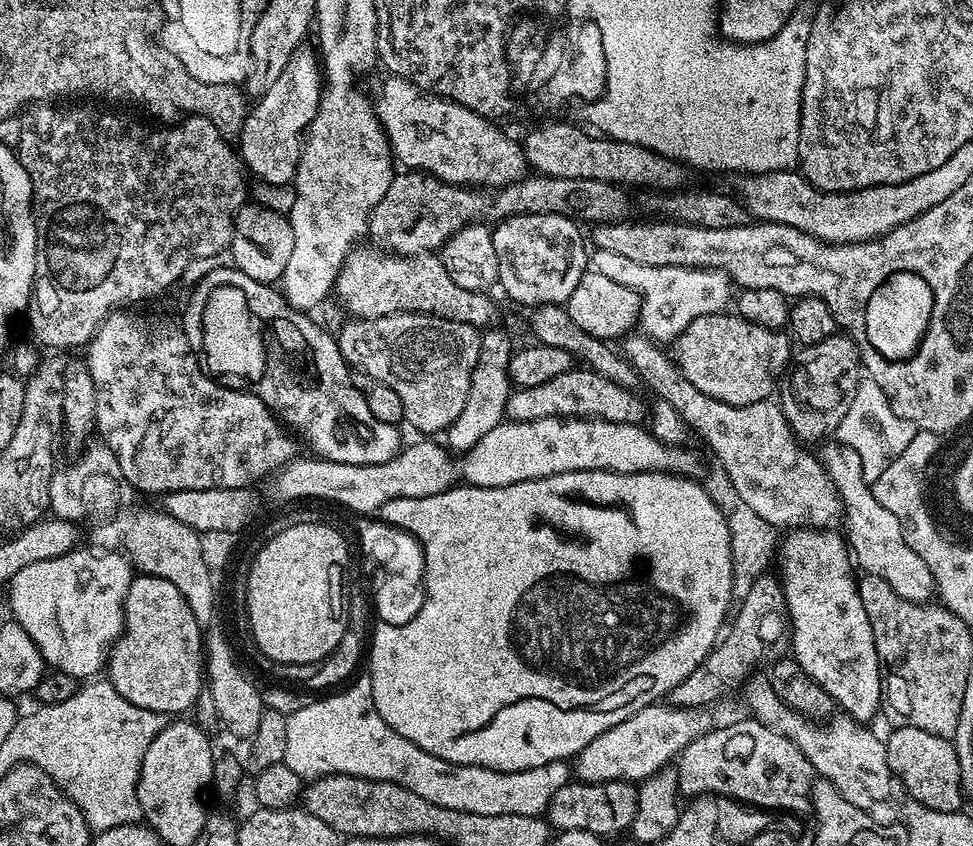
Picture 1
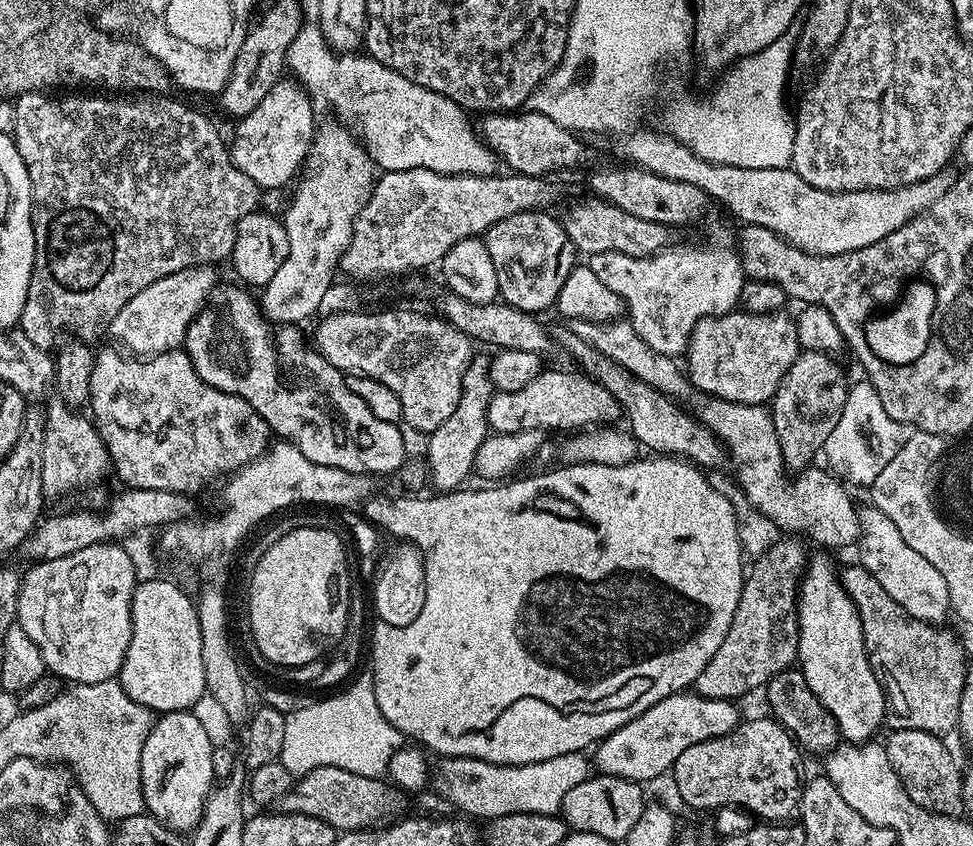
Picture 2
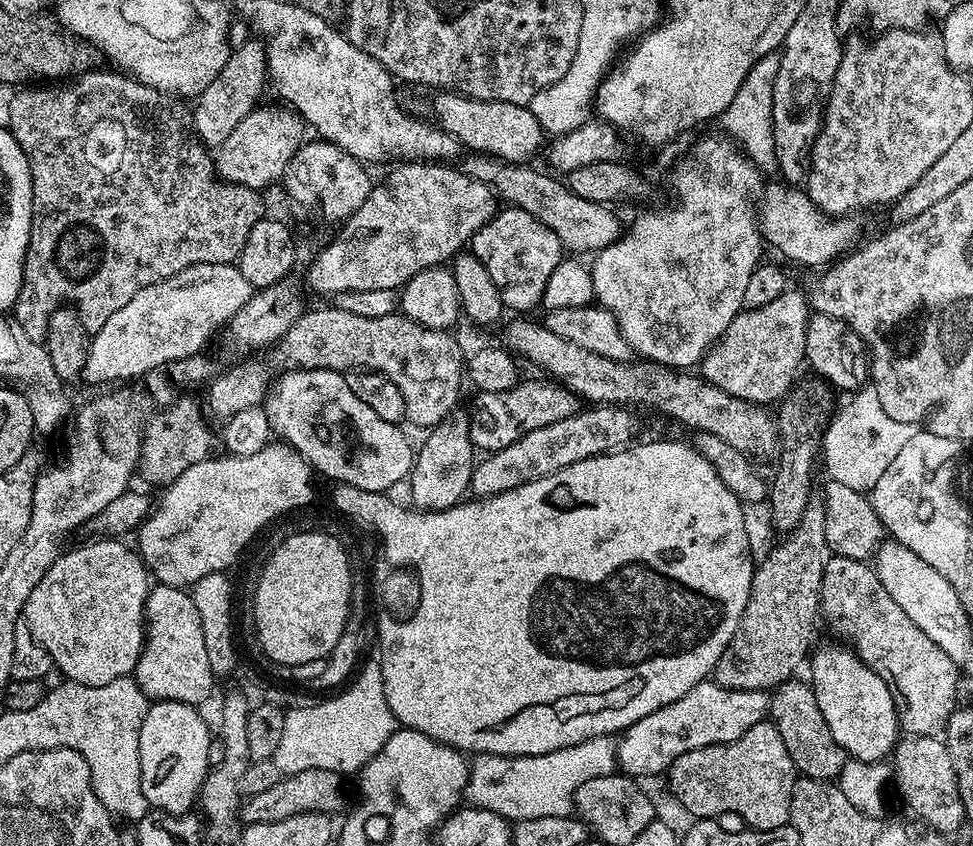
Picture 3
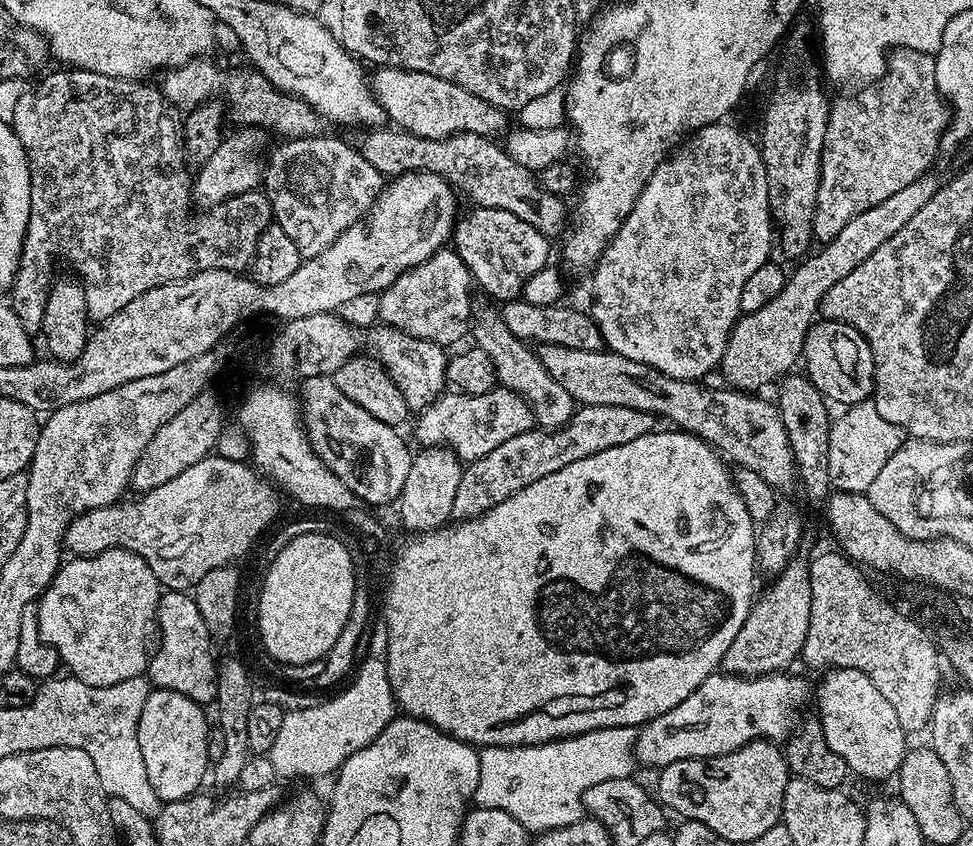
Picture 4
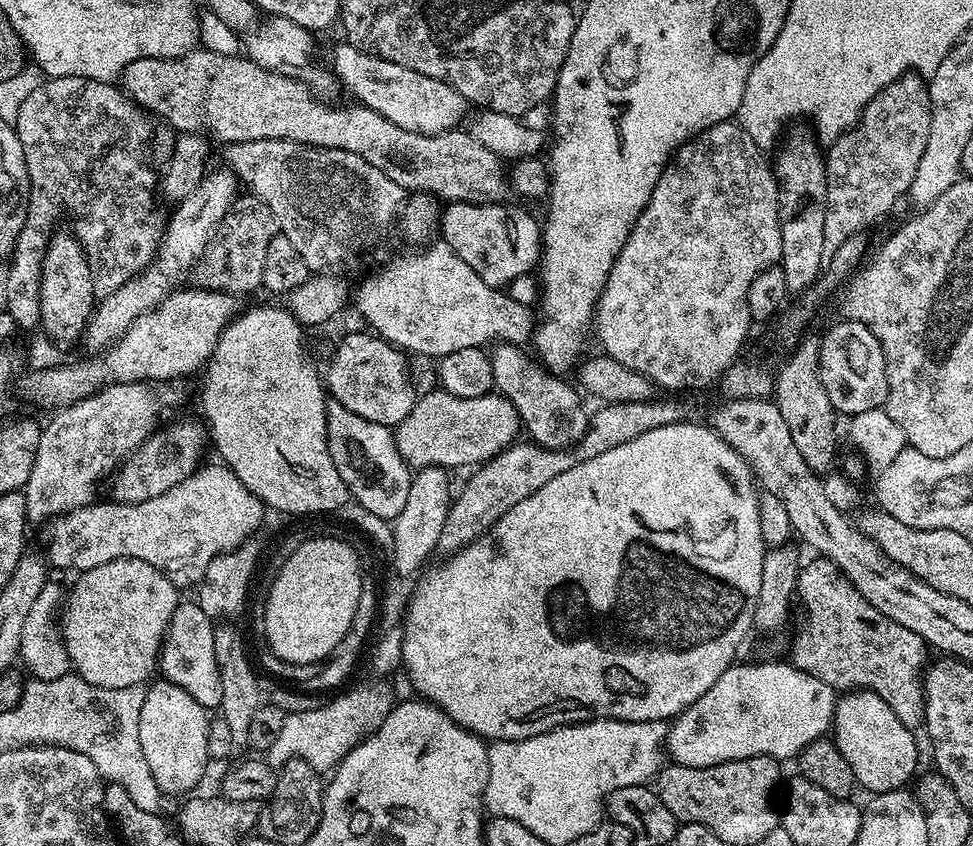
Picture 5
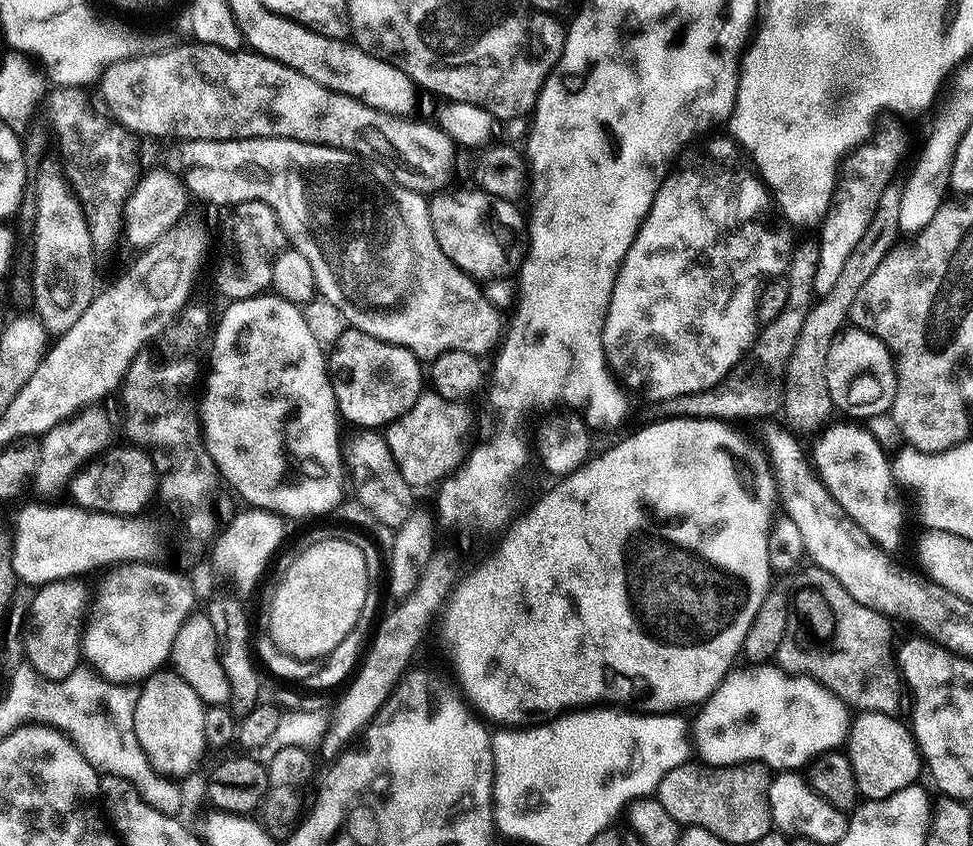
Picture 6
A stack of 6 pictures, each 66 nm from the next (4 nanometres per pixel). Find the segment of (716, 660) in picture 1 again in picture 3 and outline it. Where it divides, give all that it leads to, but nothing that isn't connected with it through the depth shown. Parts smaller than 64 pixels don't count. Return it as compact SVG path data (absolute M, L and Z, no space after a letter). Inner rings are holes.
M814 486L796 529L781 539L784 541L773 543L755 565L746 610L742 610L734 638L730 638L722 658L718 658L715 683L730 690L771 690L777 684L793 679L799 673L796 671L800 663L809 659L813 647L812 631L820 616L820 587L826 559L825 526L824 488Z

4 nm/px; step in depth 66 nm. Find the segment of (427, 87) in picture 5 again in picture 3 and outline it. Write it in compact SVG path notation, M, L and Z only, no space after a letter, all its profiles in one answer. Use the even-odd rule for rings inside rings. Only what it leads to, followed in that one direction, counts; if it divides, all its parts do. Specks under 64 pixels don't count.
M437 91L432 100L431 119L444 132L449 132L459 140L465 149L476 154L495 156L508 164L528 164L536 151L546 144L544 127L530 114L523 104L514 102L490 102L489 100L469 100L458 92Z

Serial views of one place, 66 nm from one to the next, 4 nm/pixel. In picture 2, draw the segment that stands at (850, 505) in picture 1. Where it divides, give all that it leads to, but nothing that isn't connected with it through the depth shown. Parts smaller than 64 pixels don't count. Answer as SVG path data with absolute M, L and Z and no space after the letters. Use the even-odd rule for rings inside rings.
M871 506L861 507L860 514L860 539L858 549L860 548L859 563L878 582L898 606L902 606L910 615L925 620L928 624L937 626L945 623L944 619L950 616L952 612L952 603L950 602L950 590L946 586L946 578L918 550L913 550L907 544L906 538L902 538L898 526L882 510Z

